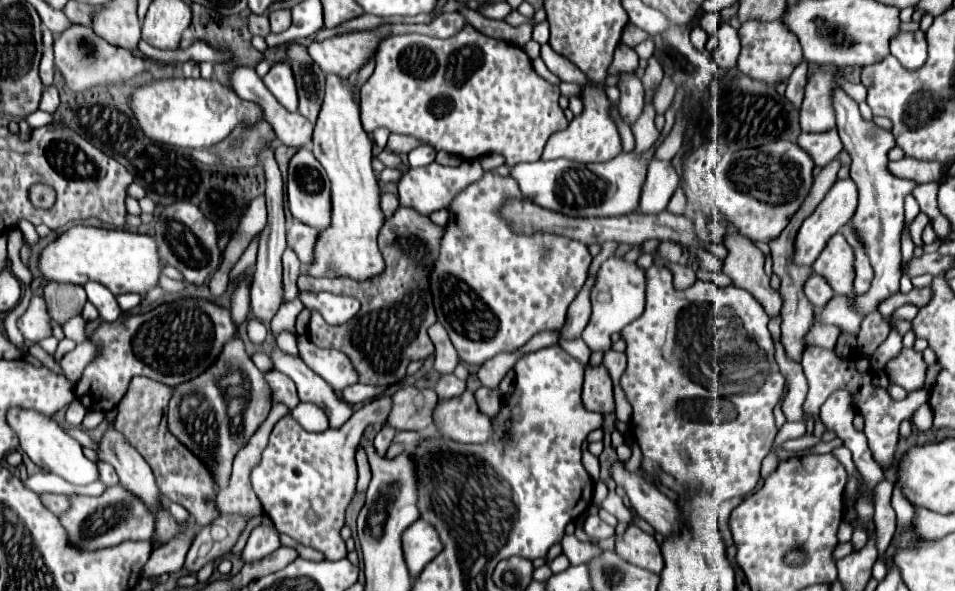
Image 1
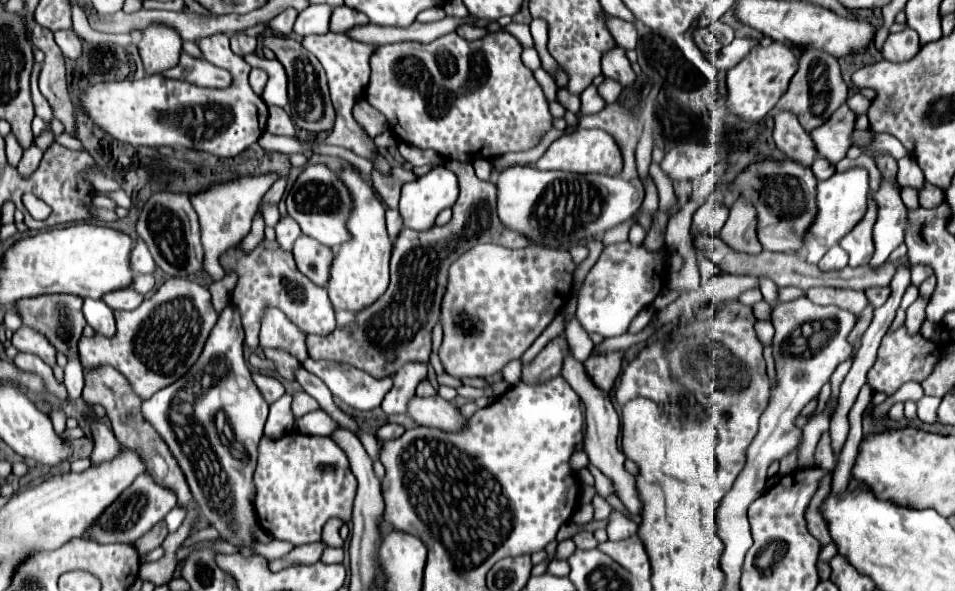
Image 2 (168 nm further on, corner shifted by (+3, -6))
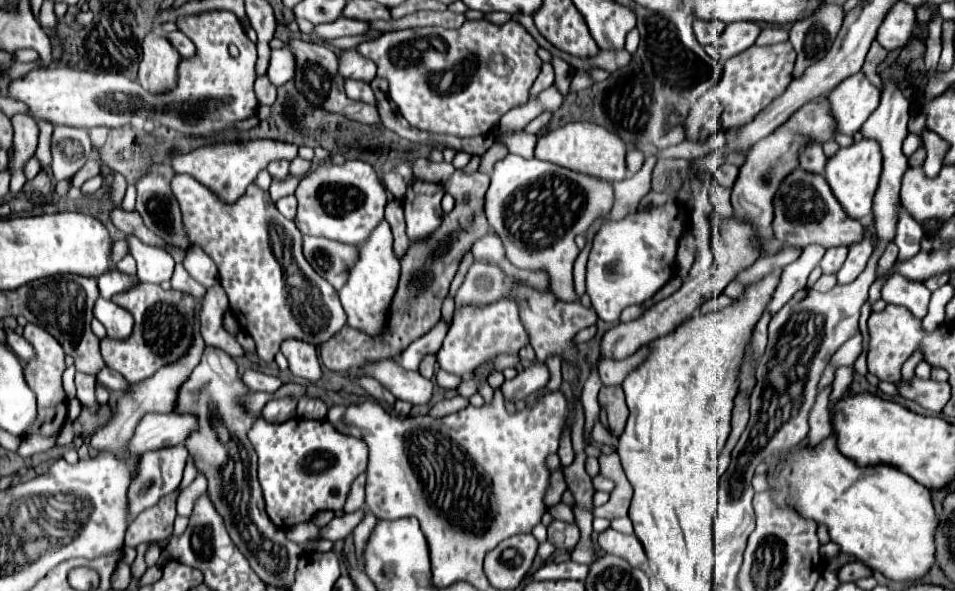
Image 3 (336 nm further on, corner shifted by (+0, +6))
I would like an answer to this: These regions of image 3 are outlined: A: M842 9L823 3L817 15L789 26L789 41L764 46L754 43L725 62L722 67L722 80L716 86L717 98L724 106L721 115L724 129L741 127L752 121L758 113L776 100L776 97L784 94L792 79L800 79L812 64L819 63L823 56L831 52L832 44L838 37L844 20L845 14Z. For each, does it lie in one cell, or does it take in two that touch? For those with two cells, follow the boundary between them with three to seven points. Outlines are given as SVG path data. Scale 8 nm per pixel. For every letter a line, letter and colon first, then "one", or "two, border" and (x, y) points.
A: two, border (789, 40), (796, 54), (791, 72), (793, 78)

